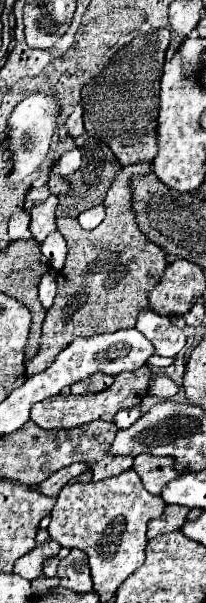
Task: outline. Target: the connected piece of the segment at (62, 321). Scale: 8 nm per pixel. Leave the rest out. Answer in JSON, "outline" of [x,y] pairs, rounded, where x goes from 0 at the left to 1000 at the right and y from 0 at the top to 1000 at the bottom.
{"outline":[[[723,270],[626,274],[578,284],[500,337],[519,357],[461,380],[413,383],[374,370],[374,363],[345,360],[277,363],[277,383],[316,393],[335,423],[316,443],[277,456],[277,489],[209,532],[189,585],[121,602],[131,622],[170,622],[228,612],[257,602],[267,589],[383,556],[442,559],[655,542],[665,516],[723,509],[714,486],[811,443],[811,420],[791,416],[791,410],[714,400],[694,383],[675,383],[646,350],[636,297],[723,284]]]}

